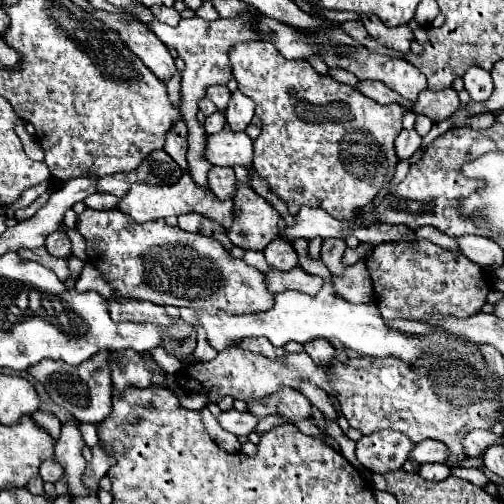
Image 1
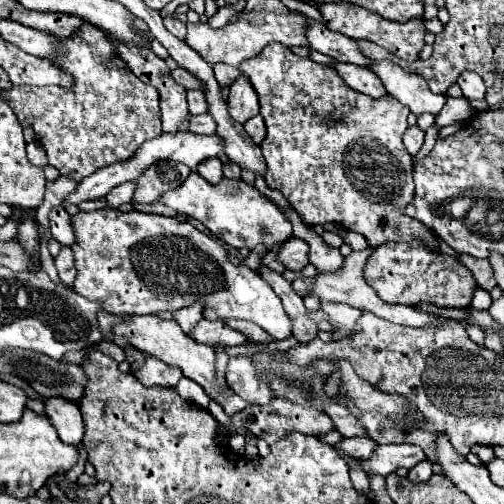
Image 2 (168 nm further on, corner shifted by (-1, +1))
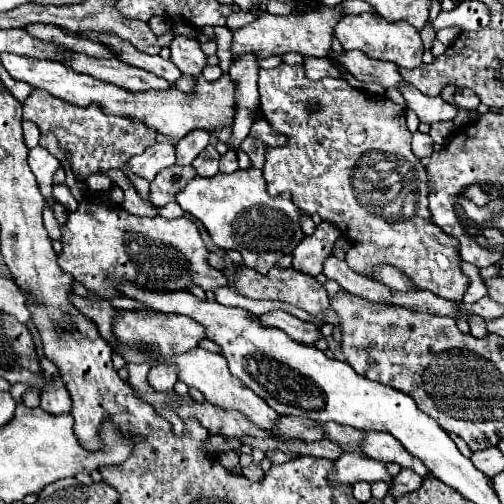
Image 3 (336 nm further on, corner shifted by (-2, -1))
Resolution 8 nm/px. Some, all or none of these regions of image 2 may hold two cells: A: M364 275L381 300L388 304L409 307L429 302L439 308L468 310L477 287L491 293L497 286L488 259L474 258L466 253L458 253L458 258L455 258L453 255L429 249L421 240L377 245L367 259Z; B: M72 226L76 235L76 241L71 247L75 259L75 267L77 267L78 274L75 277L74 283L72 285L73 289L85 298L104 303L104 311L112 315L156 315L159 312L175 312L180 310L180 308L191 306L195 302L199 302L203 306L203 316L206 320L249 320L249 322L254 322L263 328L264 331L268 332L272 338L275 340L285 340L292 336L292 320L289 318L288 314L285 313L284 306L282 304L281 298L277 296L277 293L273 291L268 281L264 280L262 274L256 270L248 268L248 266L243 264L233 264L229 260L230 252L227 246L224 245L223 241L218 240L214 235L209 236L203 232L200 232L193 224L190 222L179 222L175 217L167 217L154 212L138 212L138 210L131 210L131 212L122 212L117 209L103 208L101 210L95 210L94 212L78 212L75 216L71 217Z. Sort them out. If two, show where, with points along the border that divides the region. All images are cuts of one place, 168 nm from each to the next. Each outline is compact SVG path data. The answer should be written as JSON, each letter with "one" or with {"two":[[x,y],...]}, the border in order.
{"A":{"two":[[457,259],[470,271],[478,286]]},"B":"one"}

